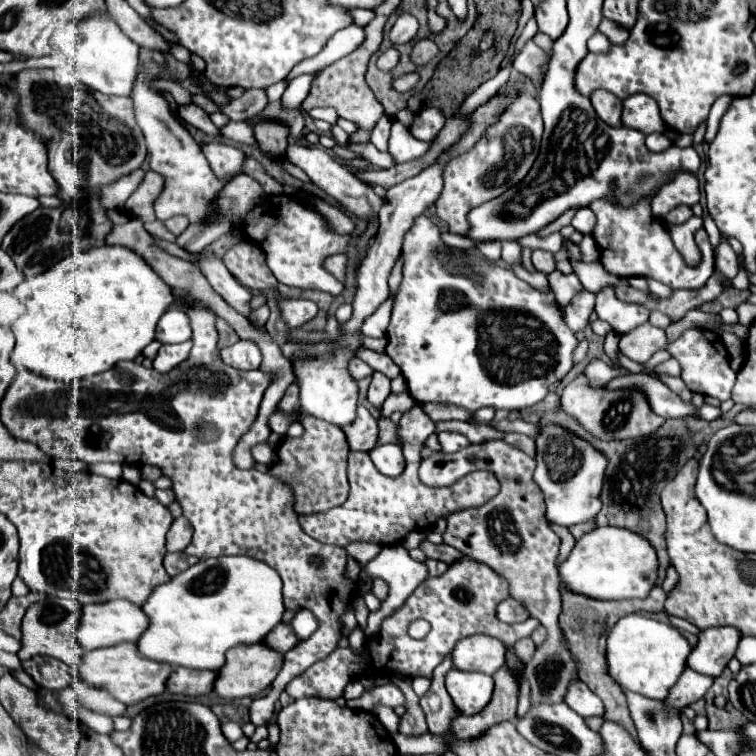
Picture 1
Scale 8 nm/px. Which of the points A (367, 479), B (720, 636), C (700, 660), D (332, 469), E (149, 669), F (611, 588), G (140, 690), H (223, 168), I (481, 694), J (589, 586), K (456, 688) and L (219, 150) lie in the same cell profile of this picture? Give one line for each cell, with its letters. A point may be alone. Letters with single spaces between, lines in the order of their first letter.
A
B C
D
E G
F J
H L
I K

